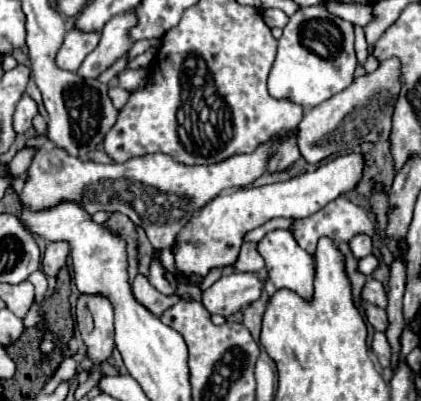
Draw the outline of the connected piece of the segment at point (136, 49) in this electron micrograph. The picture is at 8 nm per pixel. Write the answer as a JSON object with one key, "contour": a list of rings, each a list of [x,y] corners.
{"contour":[[[137,40],[137,42],[131,46],[131,50],[129,50],[129,54],[127,54],[127,60],[131,62],[135,56],[143,54],[149,46],[157,46],[157,44],[161,44],[161,40]]]}

